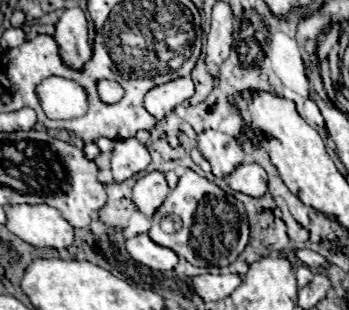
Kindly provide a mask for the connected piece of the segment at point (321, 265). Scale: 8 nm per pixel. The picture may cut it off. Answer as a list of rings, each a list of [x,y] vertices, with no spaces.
[[[300,249],[300,251],[296,251],[296,255],[298,255],[312,271],[316,271],[316,269],[328,269],[328,267],[330,267],[330,263],[326,261],[326,257],[320,255],[320,253],[316,253],[316,251],[312,251],[312,249]]]

